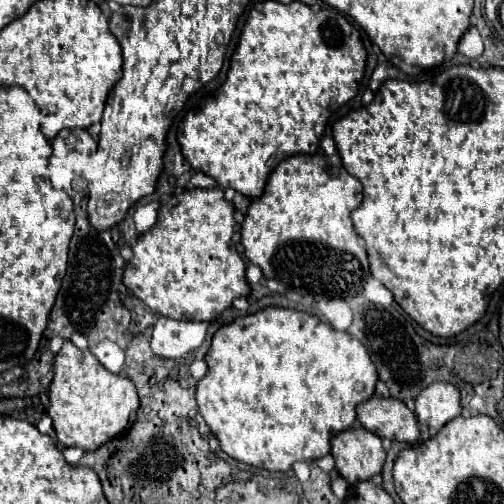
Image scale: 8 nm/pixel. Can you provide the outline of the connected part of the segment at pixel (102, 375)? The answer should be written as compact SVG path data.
M66 340L56 354L52 370L54 378L48 386L50 404L46 414L52 418L60 446L96 450L130 426L130 420L140 406L130 378L108 372L90 350L80 350L70 340Z

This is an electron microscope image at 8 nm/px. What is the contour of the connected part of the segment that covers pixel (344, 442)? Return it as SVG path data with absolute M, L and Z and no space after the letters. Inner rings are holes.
M356 426L336 434L330 444L330 454L336 462L338 474L350 484L358 480L370 480L374 474L382 472L386 452L376 434Z

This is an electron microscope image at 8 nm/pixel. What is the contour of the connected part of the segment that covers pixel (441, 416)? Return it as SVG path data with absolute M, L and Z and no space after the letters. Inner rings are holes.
M436 382L416 396L416 418L436 434L446 422L460 416L460 392L448 382Z

